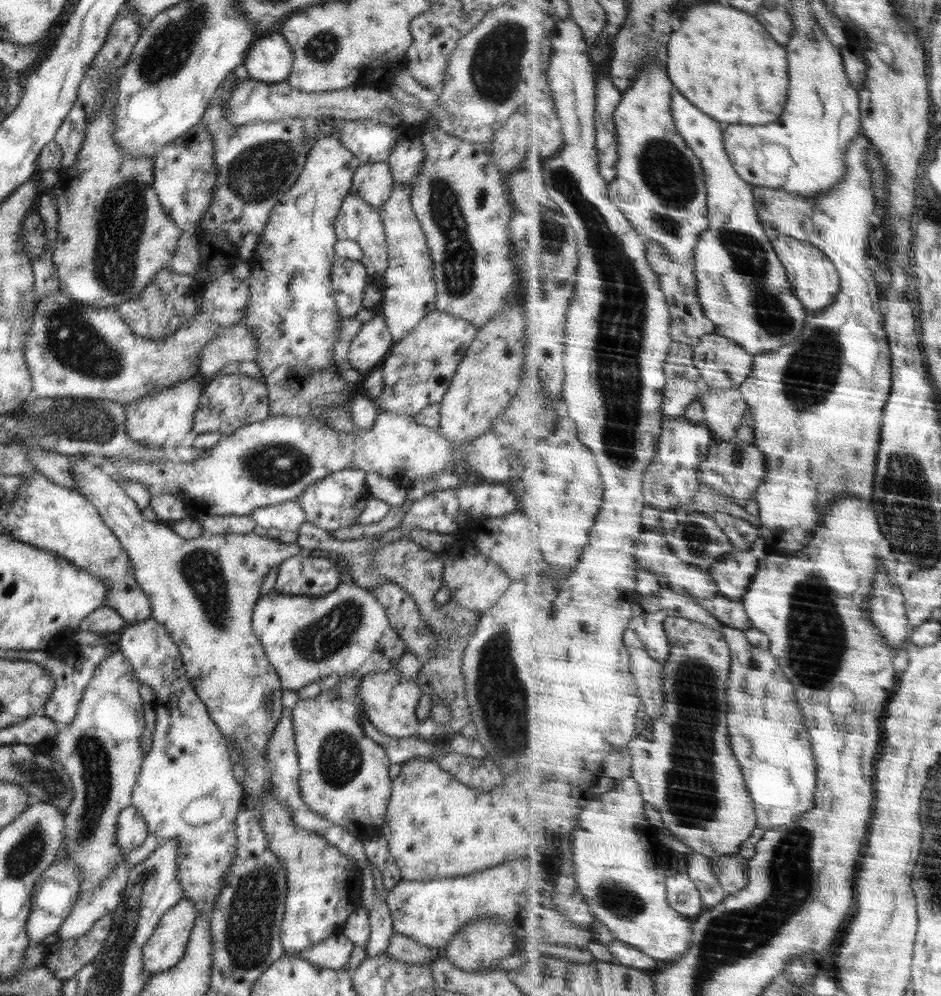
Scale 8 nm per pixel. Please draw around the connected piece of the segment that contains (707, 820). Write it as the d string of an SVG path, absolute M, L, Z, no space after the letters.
M670 618L666 620L672 654L664 663L662 672L667 702L665 713L654 721L653 740L641 735L634 738L628 746L632 758L631 777L642 787L647 802L661 813L664 826L672 836L689 844L696 853L702 853L715 862L724 855L741 852L746 840L753 836L759 826L754 798L748 790L745 770L732 750L730 742L730 677L733 672L733 650L725 632L708 625L698 624L688 618Z

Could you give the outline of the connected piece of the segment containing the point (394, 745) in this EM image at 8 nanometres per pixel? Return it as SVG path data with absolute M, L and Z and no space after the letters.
M367 718L360 719L364 734L379 744L388 755L390 764L404 764L410 759L434 760L440 746L428 743L416 735L406 738L394 738L382 734Z

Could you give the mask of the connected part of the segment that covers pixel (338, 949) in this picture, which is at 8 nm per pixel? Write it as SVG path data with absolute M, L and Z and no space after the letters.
M338 934L325 938L295 955L320 968L344 969L354 947L350 940Z

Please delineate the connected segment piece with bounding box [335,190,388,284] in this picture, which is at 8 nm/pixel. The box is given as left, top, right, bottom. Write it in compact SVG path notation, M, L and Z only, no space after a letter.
M350 190L344 197L340 213L335 220L335 233L338 240L353 240L362 249L362 264L367 270L368 278L376 284L382 284L381 278L388 268L388 253L385 237L385 228L379 214L379 210L368 206L361 196Z

